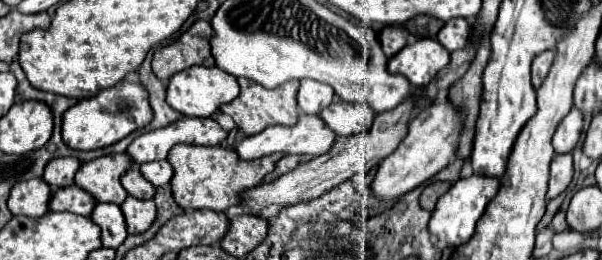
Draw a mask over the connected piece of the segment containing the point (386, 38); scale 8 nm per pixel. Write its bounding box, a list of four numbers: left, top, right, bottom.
[379,27,407,57]

